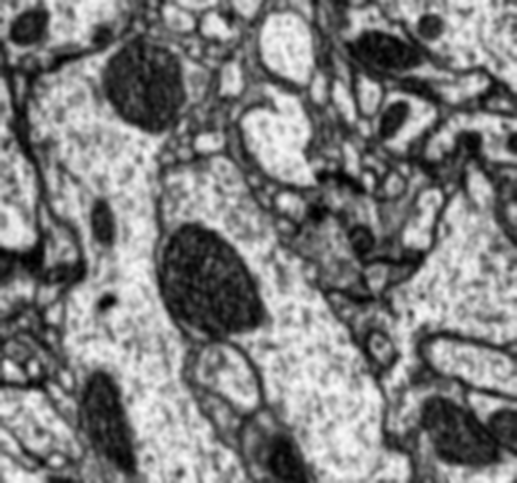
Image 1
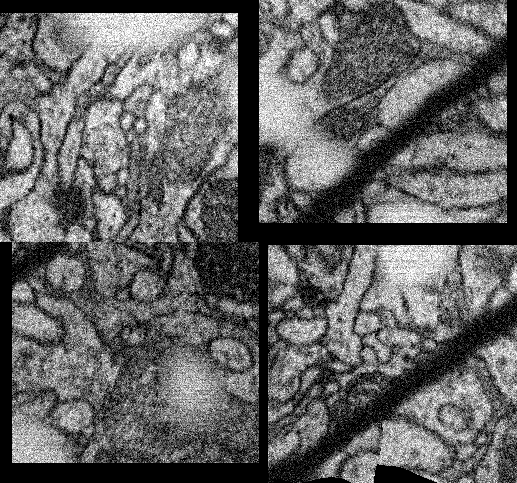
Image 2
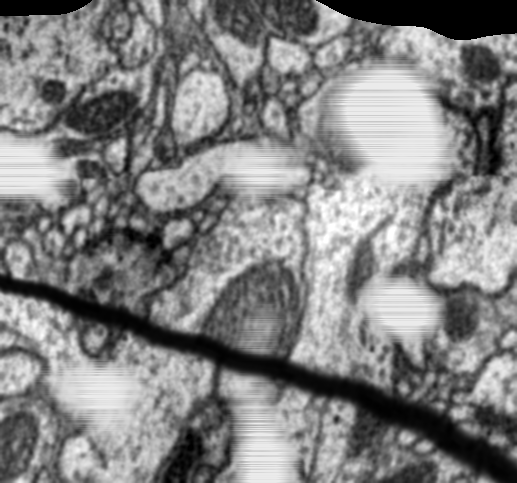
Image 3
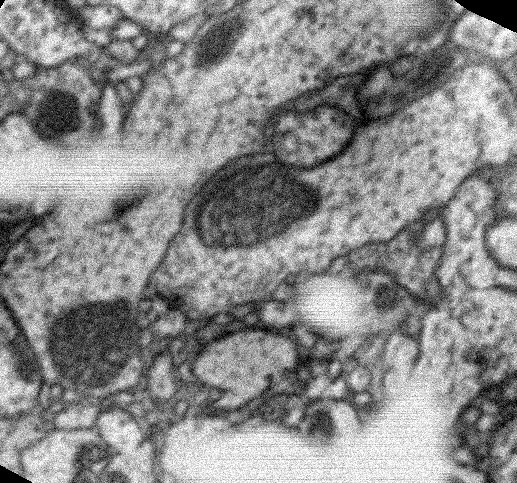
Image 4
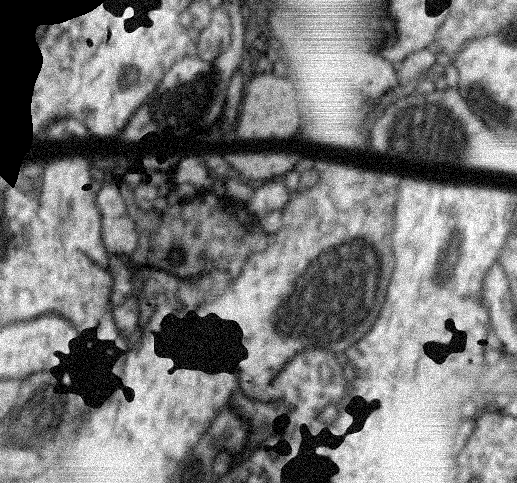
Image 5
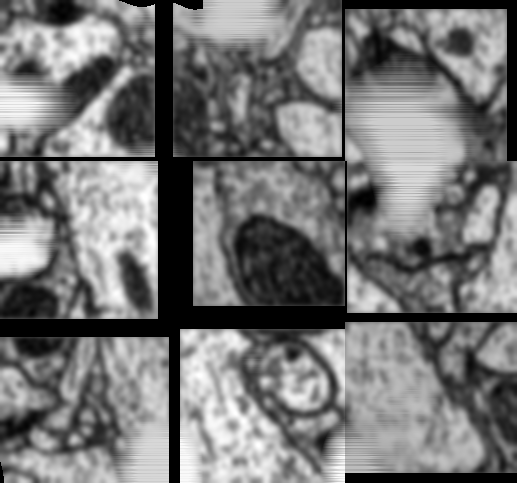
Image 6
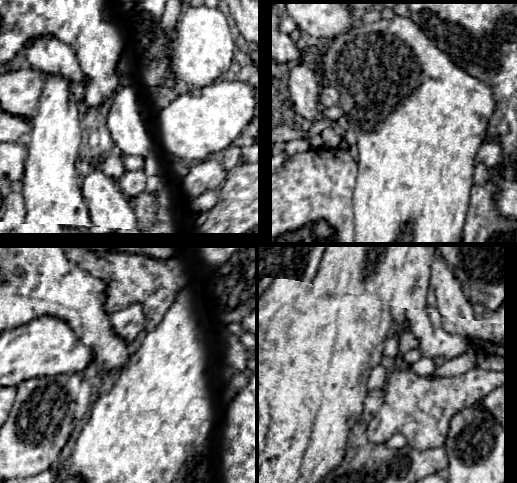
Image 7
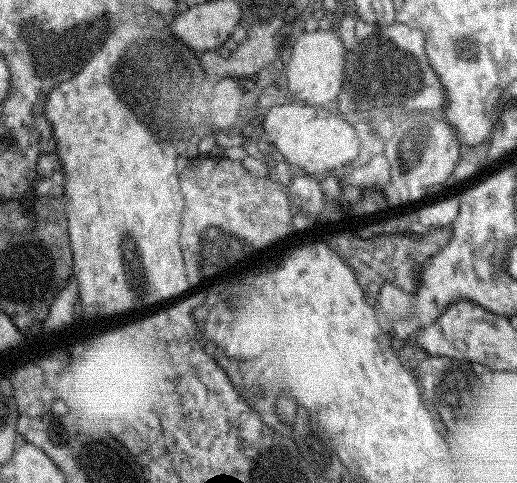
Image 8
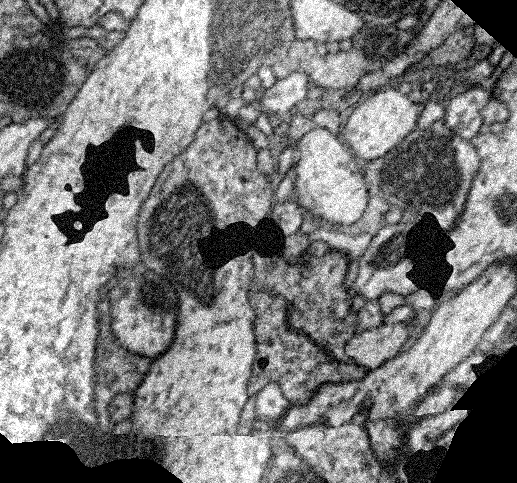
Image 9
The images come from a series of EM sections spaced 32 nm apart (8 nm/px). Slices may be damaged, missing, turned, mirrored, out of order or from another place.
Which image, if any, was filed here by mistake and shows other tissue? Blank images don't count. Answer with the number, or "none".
2

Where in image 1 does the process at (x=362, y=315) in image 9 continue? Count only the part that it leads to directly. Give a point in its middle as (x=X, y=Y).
(x=394, y=186)

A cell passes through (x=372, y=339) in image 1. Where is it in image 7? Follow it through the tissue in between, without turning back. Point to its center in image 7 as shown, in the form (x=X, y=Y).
(x=127, y=323)

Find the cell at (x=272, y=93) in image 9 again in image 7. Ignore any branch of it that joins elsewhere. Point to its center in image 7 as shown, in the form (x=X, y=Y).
(x=301, y=83)

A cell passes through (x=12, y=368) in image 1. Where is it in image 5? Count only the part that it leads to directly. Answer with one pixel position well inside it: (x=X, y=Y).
(x=516, y=408)

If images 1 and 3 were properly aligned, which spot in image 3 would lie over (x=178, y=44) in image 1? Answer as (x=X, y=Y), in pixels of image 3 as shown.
(x=326, y=79)

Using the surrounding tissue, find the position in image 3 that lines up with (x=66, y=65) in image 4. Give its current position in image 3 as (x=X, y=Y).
(x=474, y=368)

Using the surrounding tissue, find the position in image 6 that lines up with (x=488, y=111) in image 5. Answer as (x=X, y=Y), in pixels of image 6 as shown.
(x=91, y=81)

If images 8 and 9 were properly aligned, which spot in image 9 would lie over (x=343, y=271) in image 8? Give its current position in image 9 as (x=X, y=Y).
(x=250, y=350)

